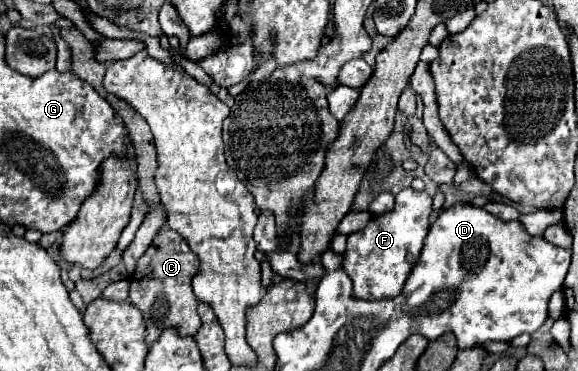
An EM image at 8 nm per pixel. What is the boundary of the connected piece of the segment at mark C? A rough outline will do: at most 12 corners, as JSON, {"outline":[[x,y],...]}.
{"outline":[[161,229],[131,275],[147,343],[197,333],[199,257]]}

